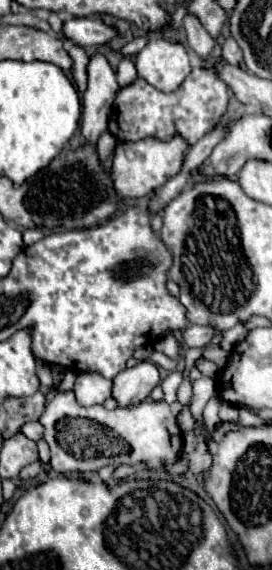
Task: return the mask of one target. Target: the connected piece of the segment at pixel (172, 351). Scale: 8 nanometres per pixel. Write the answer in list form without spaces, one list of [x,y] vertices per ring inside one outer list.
[[[167,332],[163,338],[159,338],[157,342],[155,342],[155,346],[153,346],[157,352],[163,352],[163,354],[167,354],[167,356],[173,356],[173,358],[177,358],[179,356],[179,350],[177,350],[177,342],[175,342],[175,338],[173,338],[173,334],[171,332]]]

